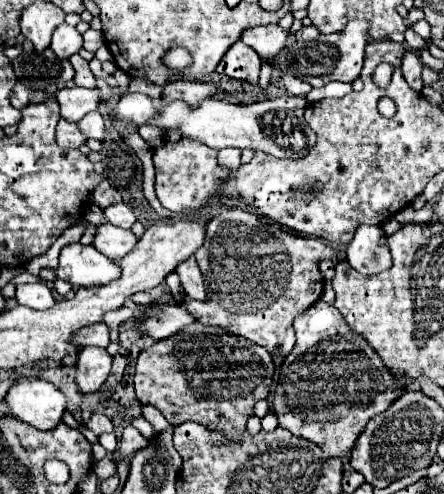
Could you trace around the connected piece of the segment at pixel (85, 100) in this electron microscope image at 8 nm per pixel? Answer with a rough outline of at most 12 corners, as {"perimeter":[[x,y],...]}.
{"perimeter":[[99,90],[57,92],[61,118],[79,122],[101,104]]}

